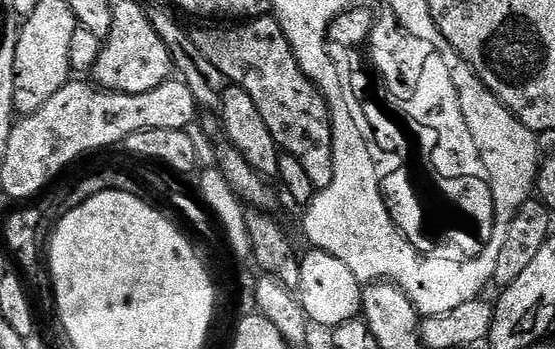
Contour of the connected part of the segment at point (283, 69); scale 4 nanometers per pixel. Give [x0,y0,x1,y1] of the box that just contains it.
[189,16,335,191]

